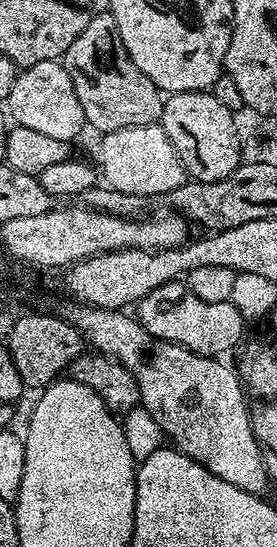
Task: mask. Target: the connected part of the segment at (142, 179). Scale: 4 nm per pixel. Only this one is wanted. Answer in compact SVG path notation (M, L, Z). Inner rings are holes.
M150 123L108 131L99 143L98 170L108 187L121 193L165 197L173 189L188 182L189 176L183 163L177 157L177 149L165 137L162 126ZM103 170L103 171L102 171Z

